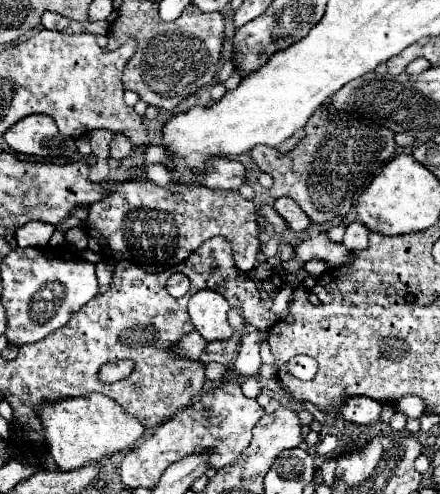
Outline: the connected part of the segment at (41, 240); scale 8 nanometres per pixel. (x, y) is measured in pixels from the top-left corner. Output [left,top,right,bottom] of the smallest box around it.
[16,222,54,248]

